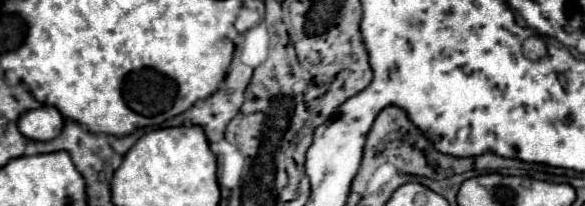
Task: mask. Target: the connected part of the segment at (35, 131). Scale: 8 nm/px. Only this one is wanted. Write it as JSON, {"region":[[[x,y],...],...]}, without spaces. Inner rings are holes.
{"region":[[[39,107],[19,119],[19,131],[31,141],[51,141],[61,133],[63,121],[63,115],[55,107]]]}

